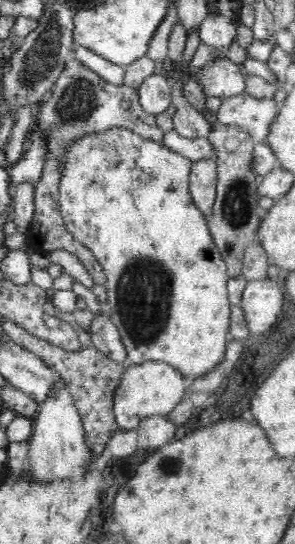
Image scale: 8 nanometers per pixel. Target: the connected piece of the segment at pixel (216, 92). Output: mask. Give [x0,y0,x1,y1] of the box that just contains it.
[196,49,244,100]

